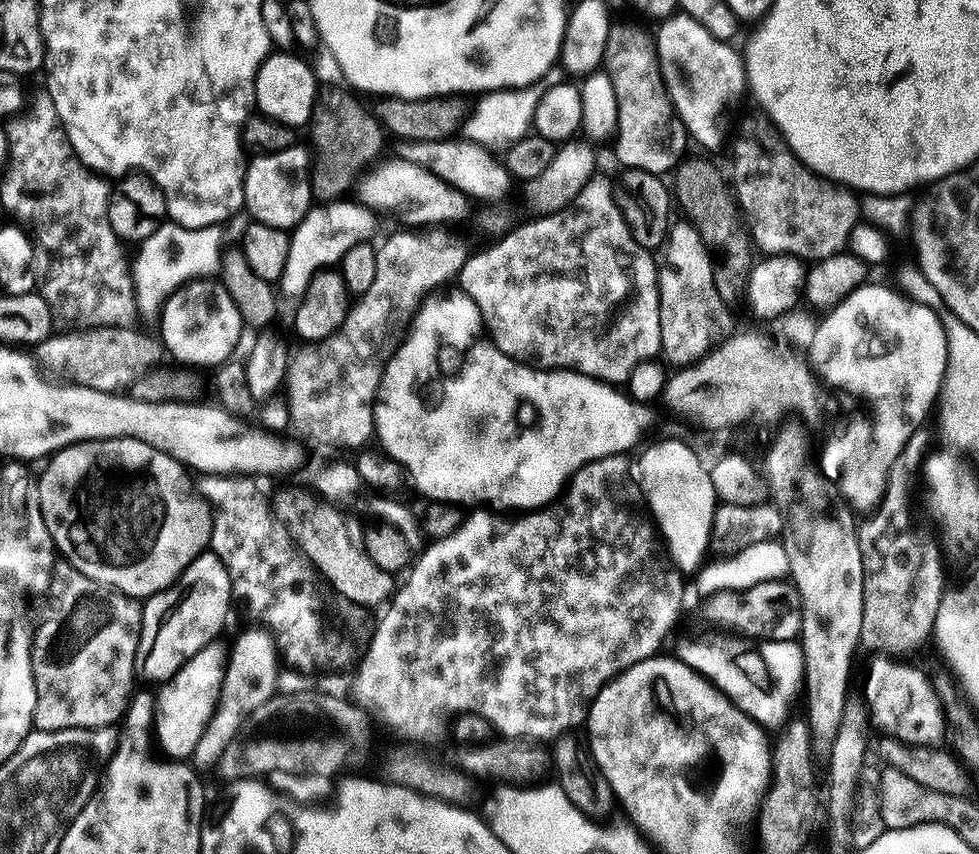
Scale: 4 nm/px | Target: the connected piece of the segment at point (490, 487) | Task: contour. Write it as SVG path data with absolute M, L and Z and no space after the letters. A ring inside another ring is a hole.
M452 286L447 290L436 290L425 296L420 307L416 309L416 315L412 317L412 323L409 324L404 339L396 348L396 353L387 357L380 387L376 390L376 399L372 405L374 436L377 441L380 439L379 447L404 467L411 485L413 482L422 495L429 496L432 500L446 500L450 504L476 504L472 506L484 506L487 505L484 504L487 500L493 500L494 503L502 504L506 508L535 510L557 499L564 491L568 479L584 464L598 458L631 453L631 448L639 442L640 435L648 428L648 408L643 403L629 398L624 392L622 394L616 391L620 390L603 380L595 380L593 376L584 376L578 371L545 370L511 360L506 354L502 354L502 350L496 348L491 339L482 335L478 306L474 306L472 299L460 291L459 287Z

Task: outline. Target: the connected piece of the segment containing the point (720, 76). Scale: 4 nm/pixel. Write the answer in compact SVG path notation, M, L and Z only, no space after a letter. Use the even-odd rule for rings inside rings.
M678 12L674 15L666 18L659 26L661 26L659 32L657 30L655 35L656 41L656 55L660 60L660 72L663 75L664 85L667 87L668 92L671 95L672 105L676 108L676 115L679 123L688 131L689 137L696 143L696 141L710 149L716 149L722 142L724 138L724 126L720 123L720 116L722 112L726 111L728 108L732 107L740 98L741 94L745 93L746 85L747 85L747 76L744 72L744 62L741 53L737 50L737 52L732 48L732 44L727 41L723 41L720 39L714 38L712 34L709 33L704 27L701 26L700 23L695 22L688 15Z

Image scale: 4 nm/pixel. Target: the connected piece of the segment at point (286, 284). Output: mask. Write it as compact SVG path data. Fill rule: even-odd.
M341 198L335 202L317 203L309 208L300 223L291 229L290 258L286 258L286 270L282 270L282 278L278 282L279 291L283 295L285 292L293 298L303 296L306 286L310 286L312 275L339 265L350 246L375 241L377 213L363 206L352 208L353 201L349 200Z

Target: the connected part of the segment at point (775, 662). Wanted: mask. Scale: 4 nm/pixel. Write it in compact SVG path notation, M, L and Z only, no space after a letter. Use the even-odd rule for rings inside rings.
M692 640L689 644L681 646L680 652L678 651L678 658L684 664L689 664L701 676L711 680L714 687L723 696L727 696L730 702L734 702L738 706L738 710L745 712L761 728L780 730L789 723L794 712L792 707L795 706L796 699L799 698L800 700L805 691L803 650L796 640L765 640L759 645L759 648L760 656L748 652L745 656L736 657L731 656L728 652L719 652L718 649L711 648L710 645L703 644L700 640Z

